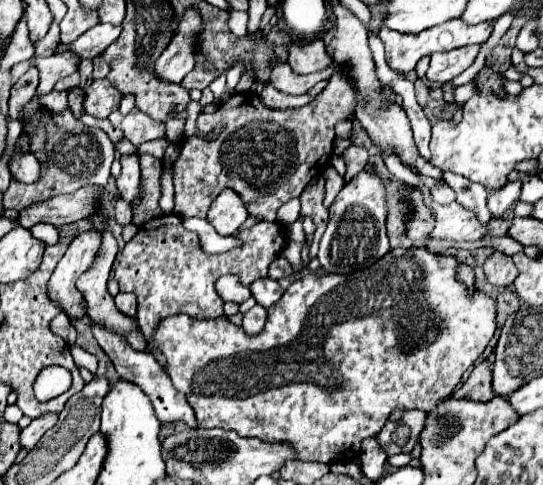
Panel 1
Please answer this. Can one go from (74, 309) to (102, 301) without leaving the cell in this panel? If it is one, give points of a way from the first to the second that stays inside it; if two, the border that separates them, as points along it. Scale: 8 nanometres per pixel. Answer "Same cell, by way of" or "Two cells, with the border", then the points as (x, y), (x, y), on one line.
Two cells, with the border (87, 315), (86, 301), (82, 292), (78, 290), (77, 281), (84, 272), (87, 272), (93, 266), (100, 247)

